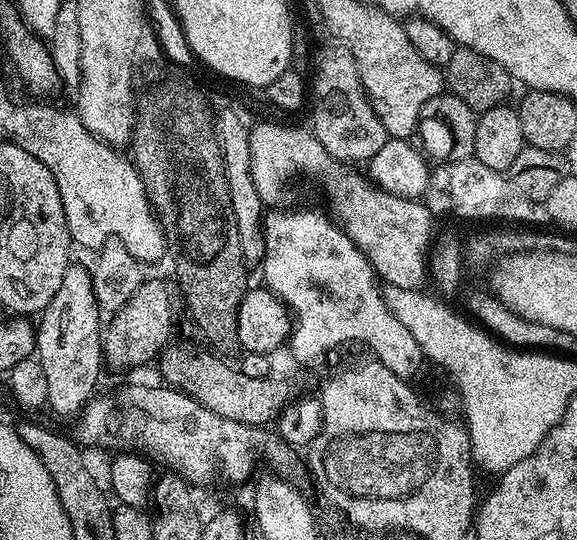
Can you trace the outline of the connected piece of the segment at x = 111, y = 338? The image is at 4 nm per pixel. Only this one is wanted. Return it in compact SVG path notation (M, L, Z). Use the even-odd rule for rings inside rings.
M145 279L138 286L138 290L134 290L134 294L130 294L130 302L126 302L126 306L118 309L110 320L112 321L109 324L107 321L102 332L103 359L107 363L109 360L116 368L136 368L139 364L146 363L152 355L153 359L157 355L158 349L169 343L168 334L172 330L172 292L160 280Z

